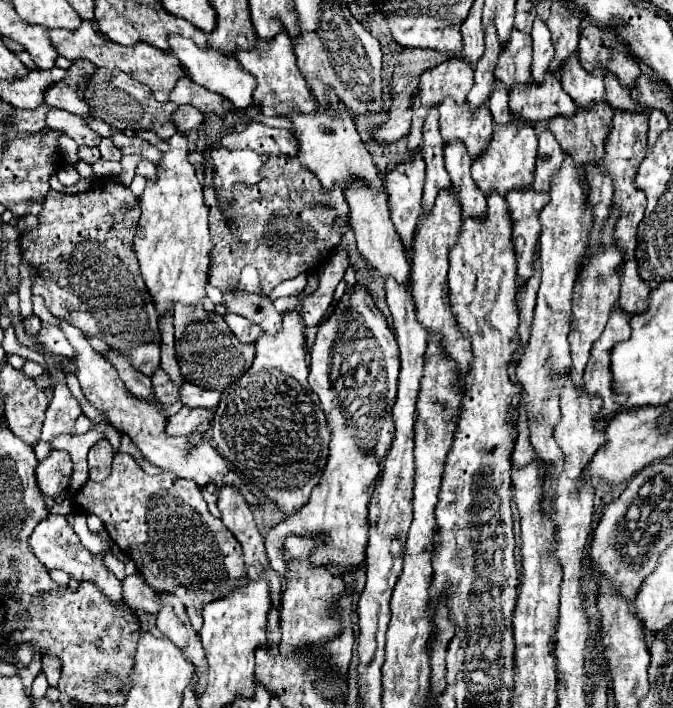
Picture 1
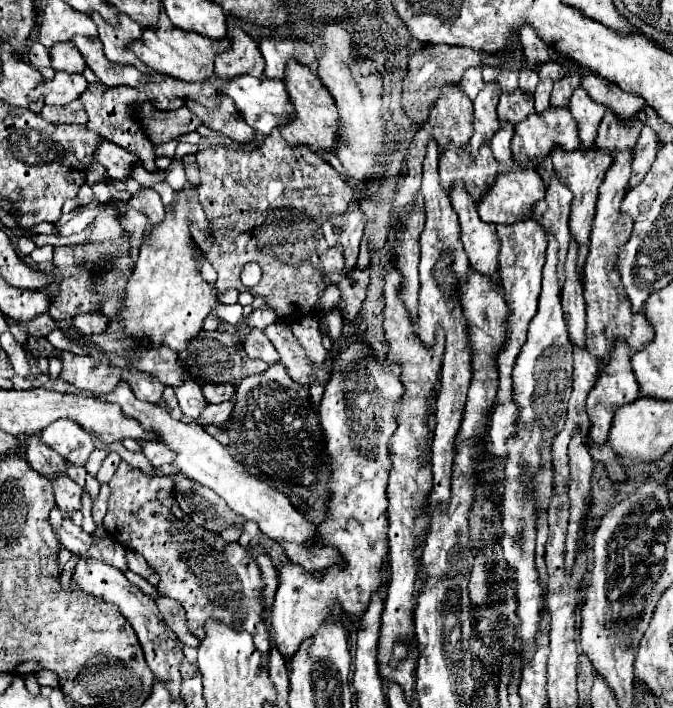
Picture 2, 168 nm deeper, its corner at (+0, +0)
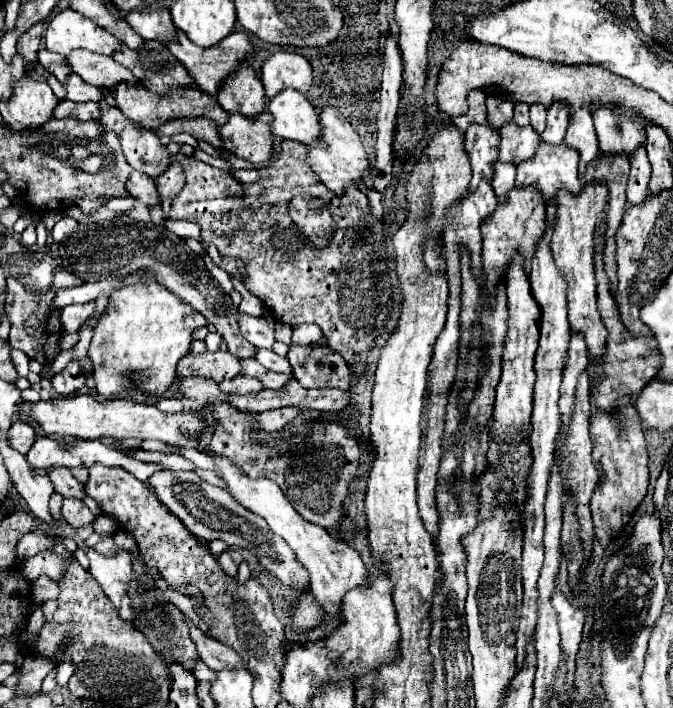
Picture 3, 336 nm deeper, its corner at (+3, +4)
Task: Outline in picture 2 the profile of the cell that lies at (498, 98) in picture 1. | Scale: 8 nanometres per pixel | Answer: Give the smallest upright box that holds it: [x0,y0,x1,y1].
[491,125,513,169]

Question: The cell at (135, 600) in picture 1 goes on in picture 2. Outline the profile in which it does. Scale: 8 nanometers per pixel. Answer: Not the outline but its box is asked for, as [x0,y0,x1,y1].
[157,597,201,647]

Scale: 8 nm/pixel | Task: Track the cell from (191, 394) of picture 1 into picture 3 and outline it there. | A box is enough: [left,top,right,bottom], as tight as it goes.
[218,375,262,395]

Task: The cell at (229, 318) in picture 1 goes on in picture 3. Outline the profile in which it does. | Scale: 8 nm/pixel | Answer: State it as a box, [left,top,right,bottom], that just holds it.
[254,349,290,373]

